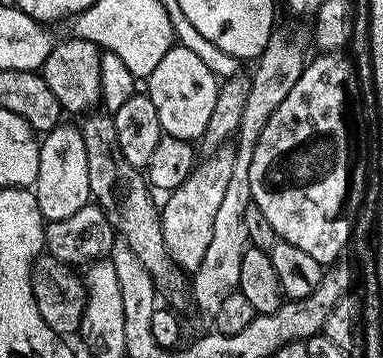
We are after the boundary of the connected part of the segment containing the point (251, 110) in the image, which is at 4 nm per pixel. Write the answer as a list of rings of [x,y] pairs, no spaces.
[[[281,31],[274,32],[267,47],[256,58],[257,70],[251,73],[249,90],[247,91],[247,104],[243,106],[243,116],[239,119],[239,127],[235,134],[235,167],[231,180],[227,182],[227,191],[215,215],[215,228],[211,231],[211,244],[207,246],[207,255],[203,255],[203,263],[199,265],[191,277],[191,297],[197,304],[199,312],[205,319],[212,319],[219,311],[219,306],[227,299],[227,295],[239,290],[239,270],[243,264],[245,250],[250,248],[249,221],[245,212],[253,205],[251,195],[251,155],[255,151],[255,143],[259,143],[259,135],[263,135],[263,127],[267,127],[267,119],[275,115],[275,107],[291,95],[291,87],[299,83],[307,64],[305,49],[297,41],[284,37]]]

